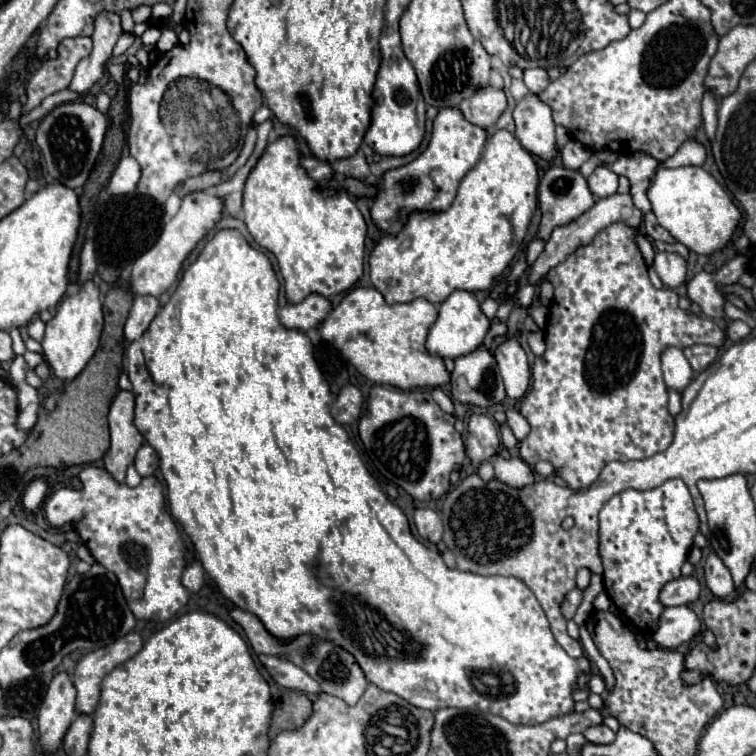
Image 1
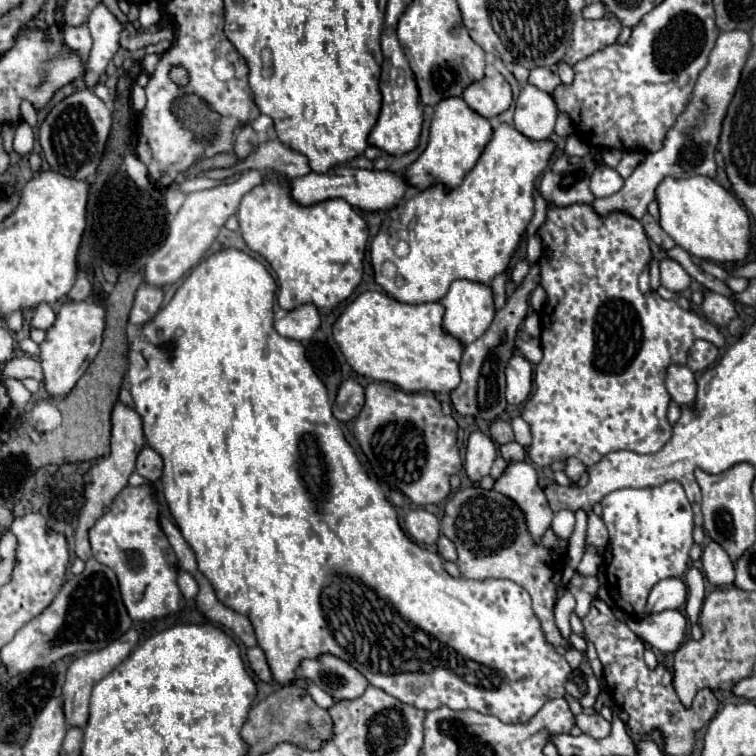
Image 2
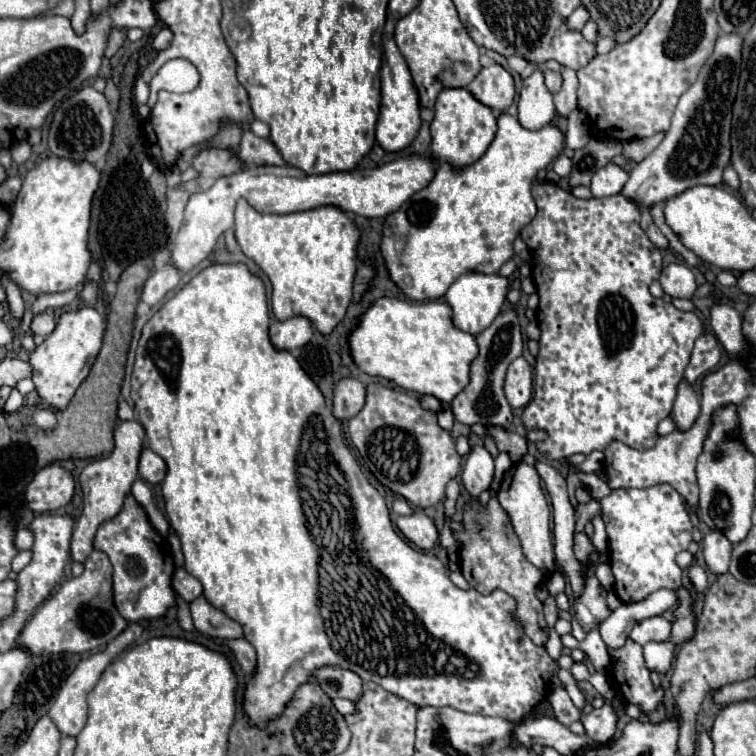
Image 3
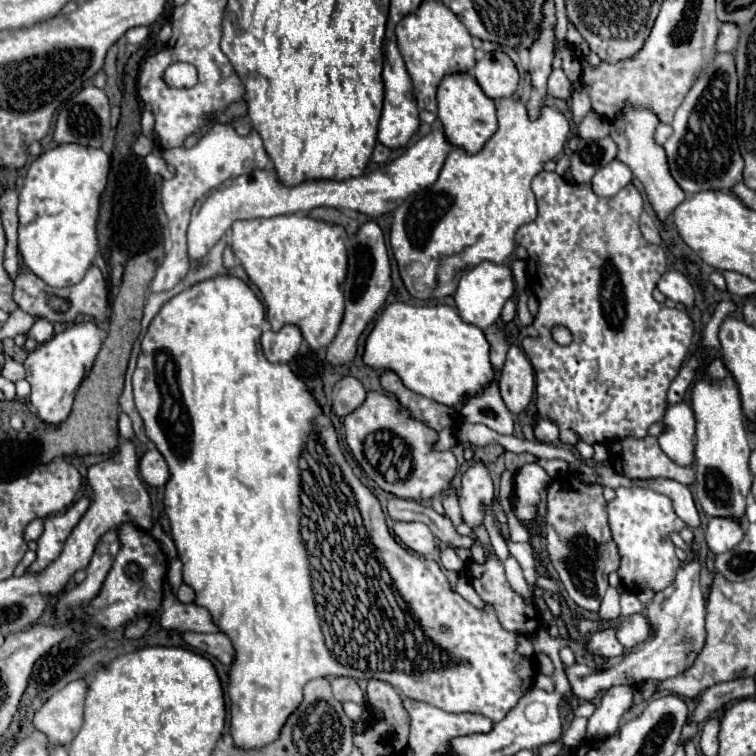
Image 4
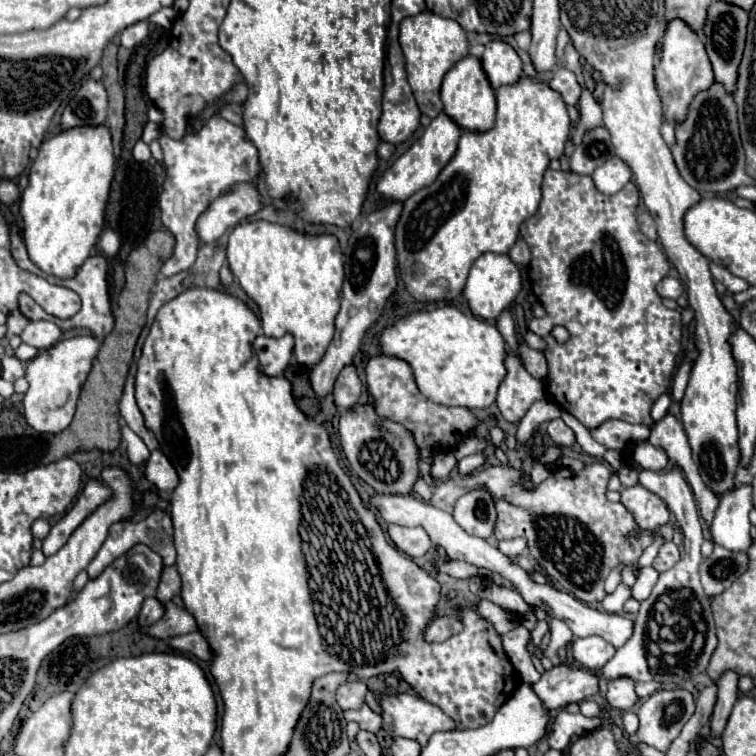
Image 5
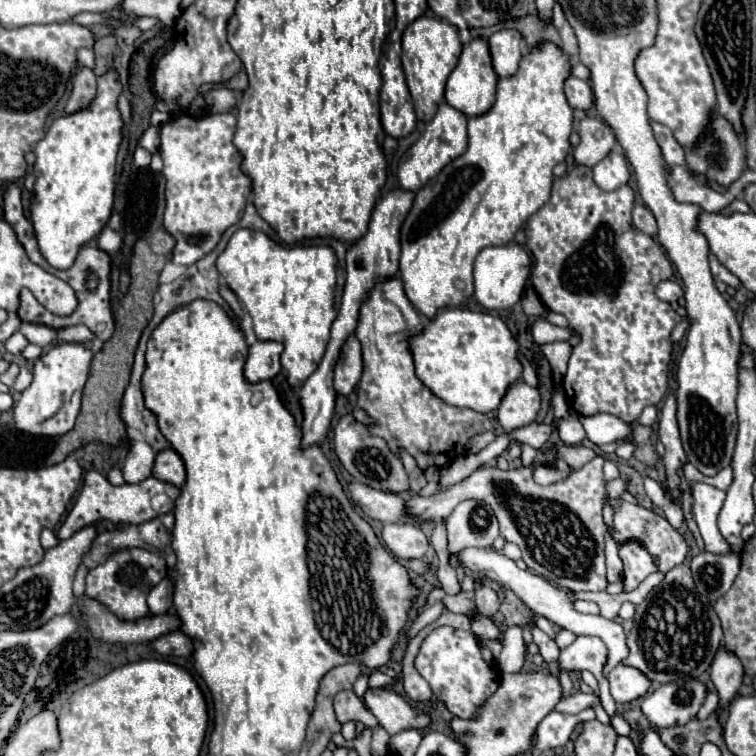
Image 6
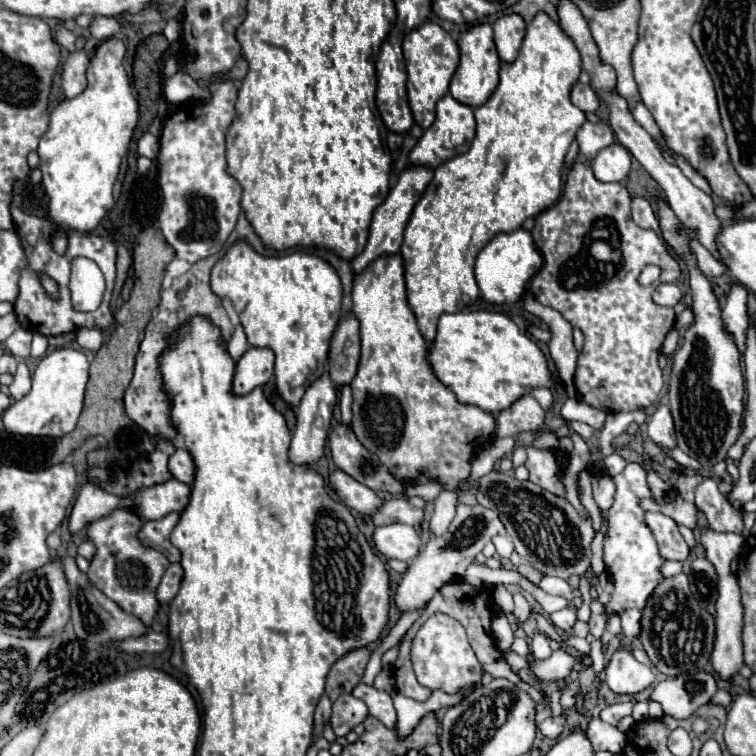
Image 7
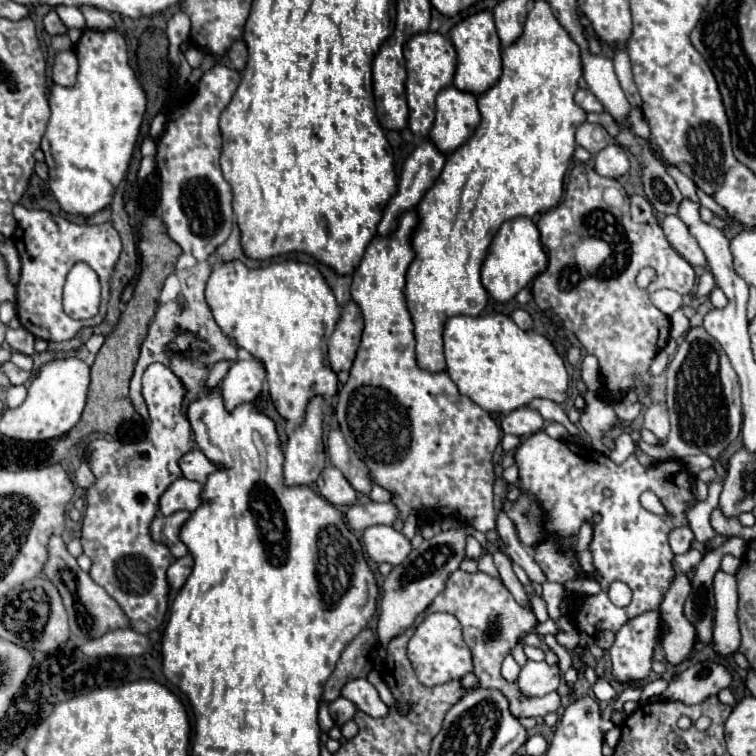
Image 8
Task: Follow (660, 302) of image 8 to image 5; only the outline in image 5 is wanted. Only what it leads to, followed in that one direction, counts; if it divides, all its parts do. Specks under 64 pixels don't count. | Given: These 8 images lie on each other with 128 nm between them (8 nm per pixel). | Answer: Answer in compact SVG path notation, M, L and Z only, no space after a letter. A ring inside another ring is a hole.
M666 276L658 286L656 286L656 292L662 296L662 298L680 298L684 294L684 286L678 278L672 278L672 276Z

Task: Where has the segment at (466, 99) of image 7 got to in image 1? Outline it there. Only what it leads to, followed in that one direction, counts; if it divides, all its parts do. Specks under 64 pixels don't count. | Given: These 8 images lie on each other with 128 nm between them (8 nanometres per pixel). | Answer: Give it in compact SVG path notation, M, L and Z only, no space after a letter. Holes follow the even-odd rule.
M442 108L434 118L428 148L410 164L388 170L378 182L378 194L370 208L376 226L396 234L406 224L408 214L414 210L446 210L452 204L462 178L468 174L470 168L476 166L486 138L486 130L470 124L460 108Z

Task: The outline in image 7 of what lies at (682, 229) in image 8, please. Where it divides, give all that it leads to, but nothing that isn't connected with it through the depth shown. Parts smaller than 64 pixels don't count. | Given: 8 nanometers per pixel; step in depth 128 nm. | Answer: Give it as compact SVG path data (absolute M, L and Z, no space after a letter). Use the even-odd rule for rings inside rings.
M690 240L688 242L692 254L696 256L696 262L698 262L698 268L706 274L706 276L722 276L726 272L724 264L720 264L698 240Z

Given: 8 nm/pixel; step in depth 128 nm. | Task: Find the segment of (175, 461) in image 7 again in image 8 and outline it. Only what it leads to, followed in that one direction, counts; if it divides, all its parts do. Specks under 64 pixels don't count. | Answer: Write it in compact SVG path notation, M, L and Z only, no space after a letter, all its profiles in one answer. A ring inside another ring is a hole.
M194 448L192 452L184 454L180 458L180 468L182 468L182 474L190 480L196 480L196 482L206 482L206 478L216 472L218 468L222 468L220 464L214 464L212 460L206 458L206 454L200 450L200 448Z

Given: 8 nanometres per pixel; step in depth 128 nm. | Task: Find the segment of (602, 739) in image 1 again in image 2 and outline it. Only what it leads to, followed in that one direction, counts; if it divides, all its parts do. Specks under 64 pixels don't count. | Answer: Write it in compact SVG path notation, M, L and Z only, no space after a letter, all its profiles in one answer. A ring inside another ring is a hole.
M576 714L576 724L592 738L604 738L610 734L610 722L602 714Z

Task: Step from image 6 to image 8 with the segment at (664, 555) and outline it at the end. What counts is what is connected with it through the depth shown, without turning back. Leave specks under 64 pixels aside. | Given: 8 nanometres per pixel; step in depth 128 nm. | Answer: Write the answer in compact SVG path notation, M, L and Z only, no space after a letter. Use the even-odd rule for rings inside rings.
M682 526L682 528L674 528L670 532L670 546L672 546L672 552L674 554L684 554L694 542L694 534L690 528Z

